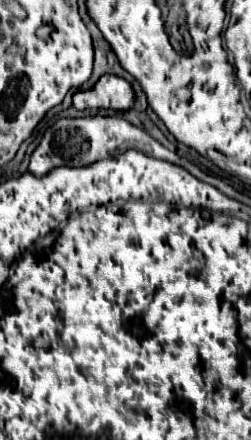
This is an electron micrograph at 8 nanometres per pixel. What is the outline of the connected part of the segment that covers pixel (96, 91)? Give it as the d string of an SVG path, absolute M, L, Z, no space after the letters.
M103 75L91 89L73 95L73 107L85 109L115 109L127 111L133 107L135 93L131 85L117 75Z

